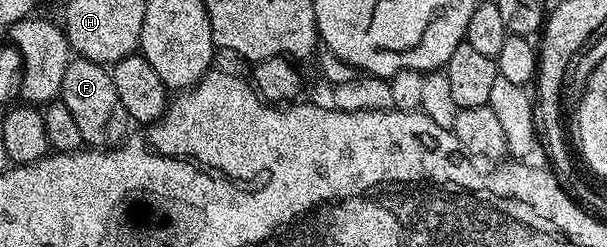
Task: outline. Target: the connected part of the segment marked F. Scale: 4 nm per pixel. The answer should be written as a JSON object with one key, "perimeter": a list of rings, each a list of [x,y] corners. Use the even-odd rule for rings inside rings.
{"perimeter":[[[86,58],[71,59],[64,72],[60,100],[71,109],[85,145],[107,149],[119,145],[125,139],[130,119],[123,104],[120,103],[120,96],[116,93],[116,86],[112,82],[107,67],[100,66]]]}

